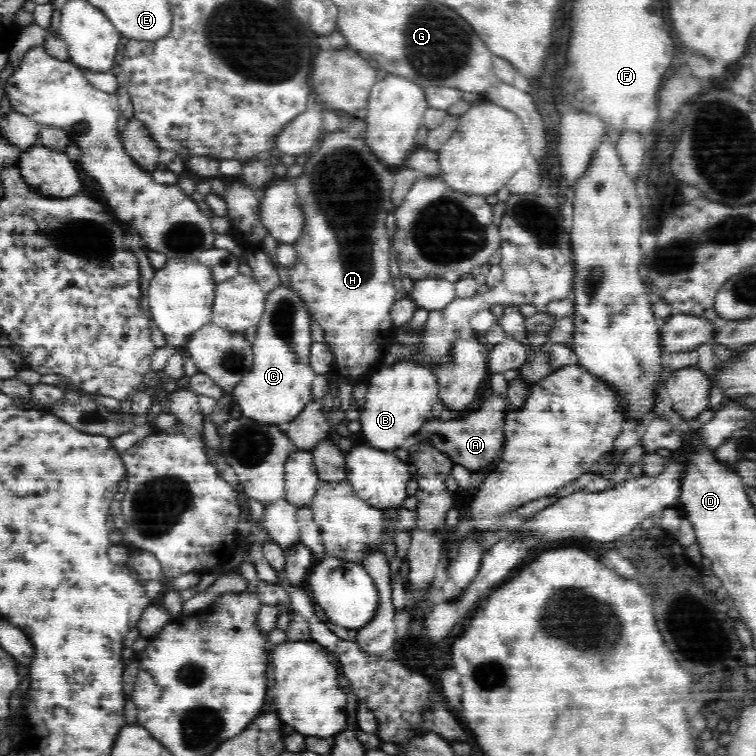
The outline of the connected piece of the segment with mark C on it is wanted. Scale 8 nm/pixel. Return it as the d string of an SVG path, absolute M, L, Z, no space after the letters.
M277 286L267 292L265 313L256 328L252 370L233 389L241 414L262 424L283 427L313 401L312 388L318 375L310 364L313 346L311 314L303 298L290 287Z

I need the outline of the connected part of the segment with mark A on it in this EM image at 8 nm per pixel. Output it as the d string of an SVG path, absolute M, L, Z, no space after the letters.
M494 395L485 399L478 410L471 412L466 417L450 420L428 418L413 436L416 440L429 442L455 464L471 470L484 468L490 465L502 452L503 428L508 412L507 397Z

